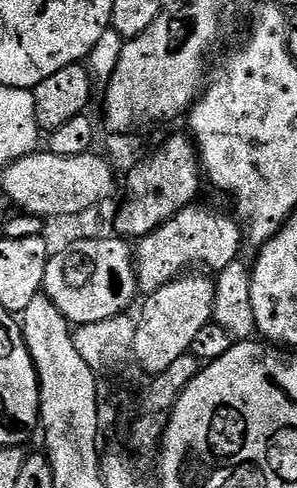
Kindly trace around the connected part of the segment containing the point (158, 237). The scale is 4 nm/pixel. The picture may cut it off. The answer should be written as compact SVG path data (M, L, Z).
M182 211L173 220L167 220L158 230L139 237L134 248L136 283L141 293L157 292L169 280L189 271L188 264L197 260L208 264L213 273L220 273L233 259L242 245L242 232L231 215L215 216L212 212Z

